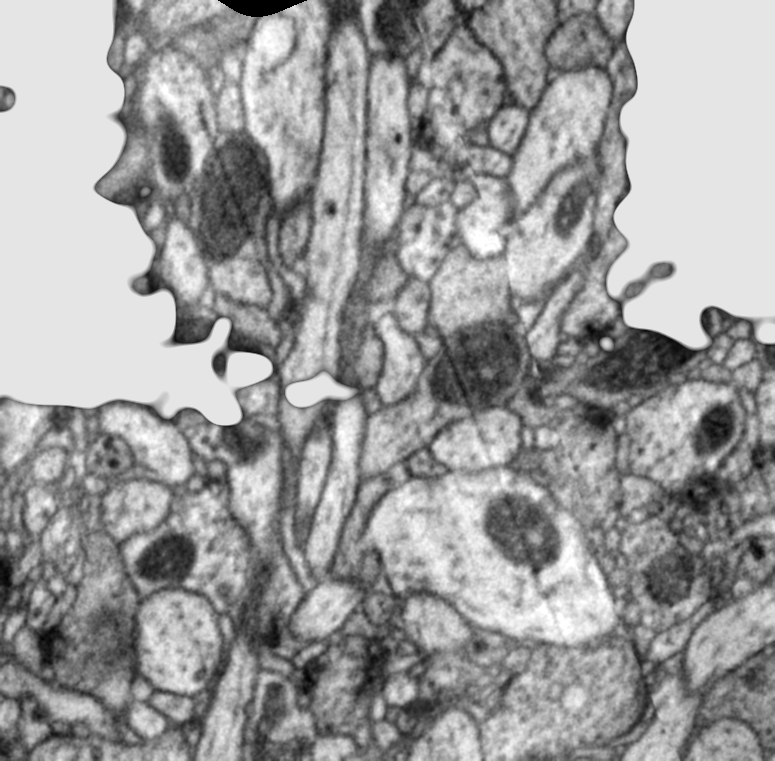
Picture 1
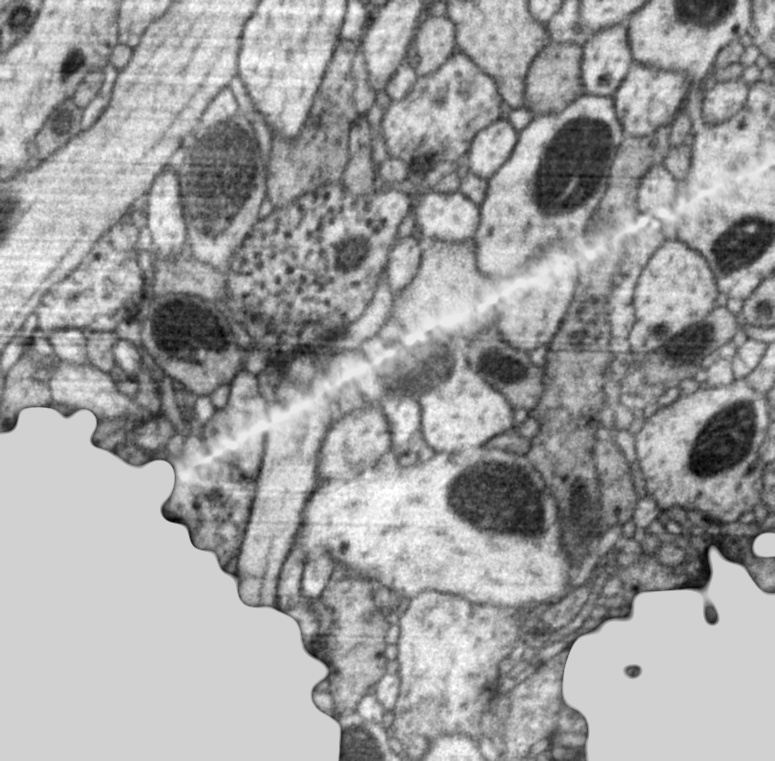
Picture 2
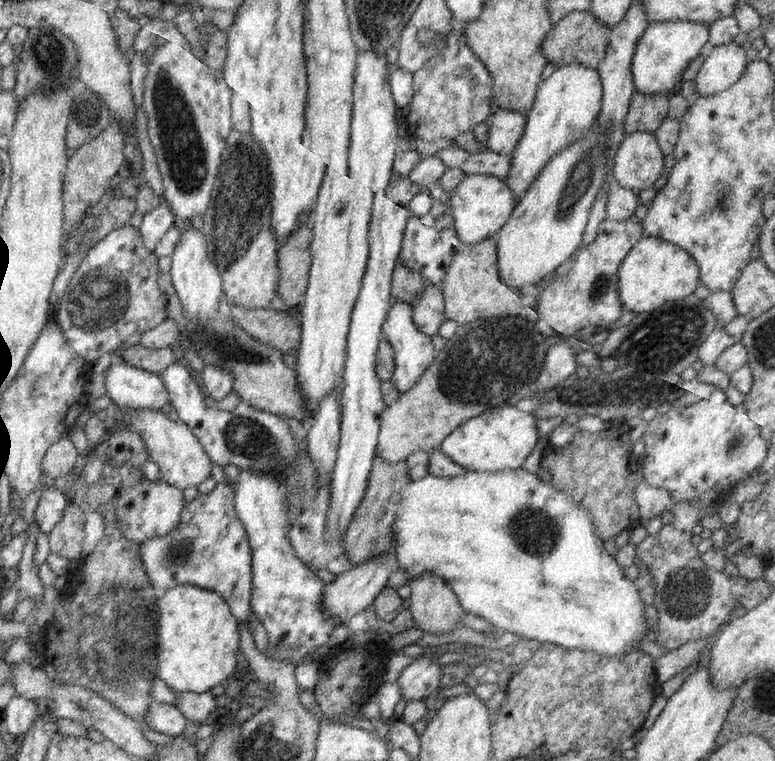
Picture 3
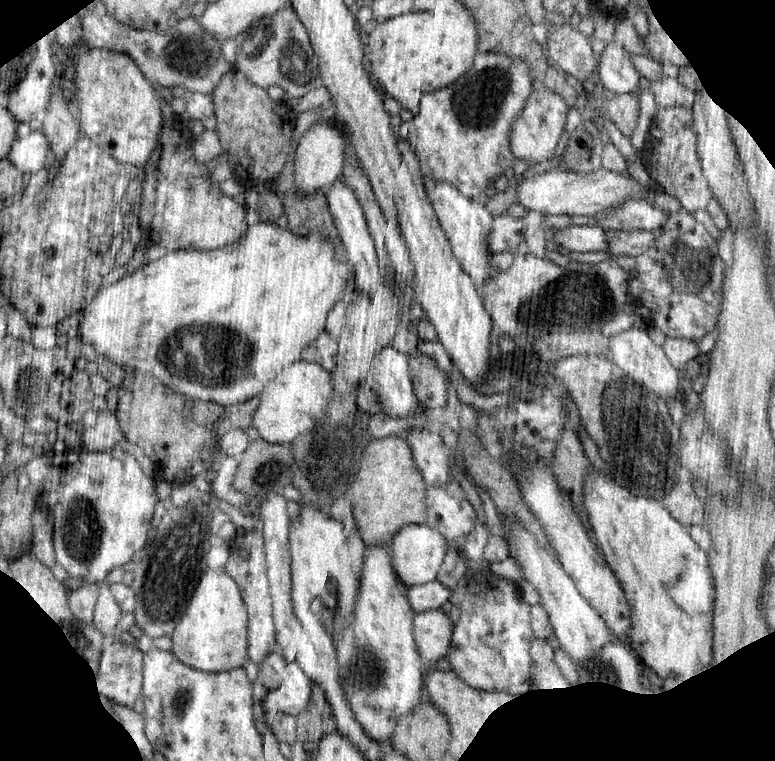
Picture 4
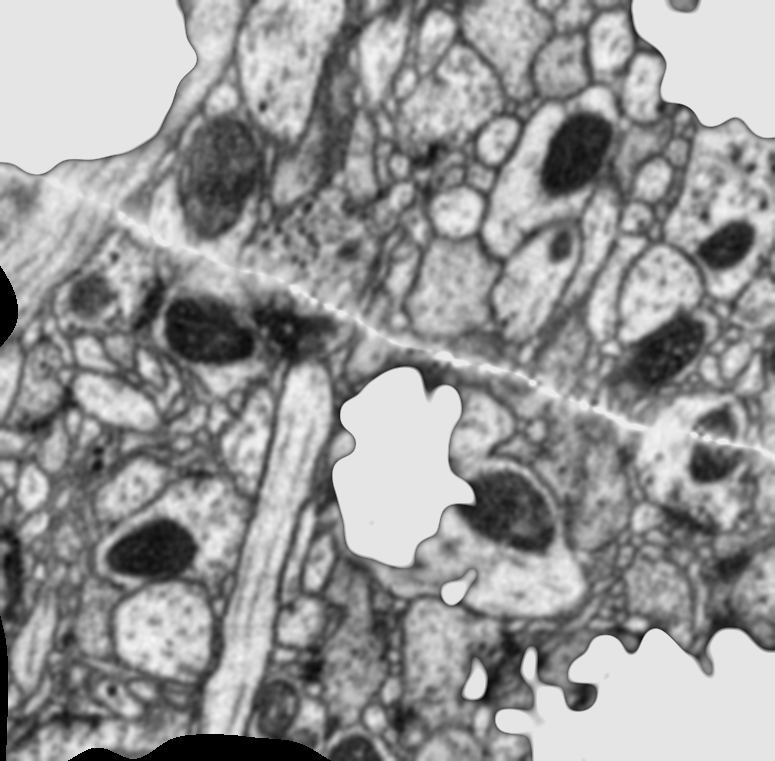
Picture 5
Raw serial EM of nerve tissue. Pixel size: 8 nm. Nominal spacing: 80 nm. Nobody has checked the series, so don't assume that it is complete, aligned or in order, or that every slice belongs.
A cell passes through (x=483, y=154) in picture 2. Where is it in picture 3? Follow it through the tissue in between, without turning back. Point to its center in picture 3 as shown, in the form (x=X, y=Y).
(x=506, y=128)

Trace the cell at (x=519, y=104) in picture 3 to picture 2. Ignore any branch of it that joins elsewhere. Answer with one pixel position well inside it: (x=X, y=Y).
(x=493, y=28)

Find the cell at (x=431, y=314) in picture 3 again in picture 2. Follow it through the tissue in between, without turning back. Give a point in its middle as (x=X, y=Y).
(x=404, y=261)

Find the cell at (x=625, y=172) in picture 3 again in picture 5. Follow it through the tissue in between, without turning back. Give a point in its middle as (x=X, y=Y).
(x=653, y=181)

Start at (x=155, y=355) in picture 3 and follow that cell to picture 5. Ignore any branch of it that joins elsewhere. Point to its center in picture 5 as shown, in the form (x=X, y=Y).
(x=120, y=347)

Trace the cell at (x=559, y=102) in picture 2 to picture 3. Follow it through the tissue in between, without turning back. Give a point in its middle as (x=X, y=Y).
(x=580, y=37)

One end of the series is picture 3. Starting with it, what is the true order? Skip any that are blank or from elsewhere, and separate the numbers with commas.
3, 1, 4, 5, 2

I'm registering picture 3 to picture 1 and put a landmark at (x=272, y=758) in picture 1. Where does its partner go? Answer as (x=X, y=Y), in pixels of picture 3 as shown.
(x=281, y=755)

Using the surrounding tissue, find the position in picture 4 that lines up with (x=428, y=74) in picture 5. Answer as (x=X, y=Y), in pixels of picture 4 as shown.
(x=529, y=644)

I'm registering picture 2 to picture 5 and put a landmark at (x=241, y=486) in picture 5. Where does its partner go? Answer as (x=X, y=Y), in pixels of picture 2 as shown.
(x=242, y=479)

